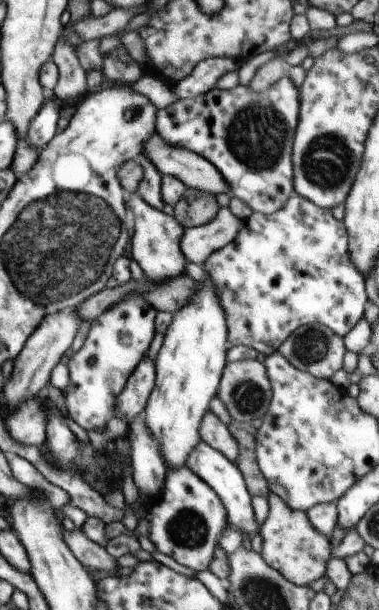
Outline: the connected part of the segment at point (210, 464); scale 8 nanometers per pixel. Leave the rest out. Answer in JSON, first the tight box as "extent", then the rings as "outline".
{"extent":[185,441,261,536],"outline":[[[200,441],[189,454],[185,466],[214,489],[225,506],[230,526],[247,532],[250,536],[256,532],[259,533],[261,527],[256,523],[254,511],[252,511],[251,499],[253,496],[248,492],[244,477],[236,463],[230,462],[219,450]]]}

